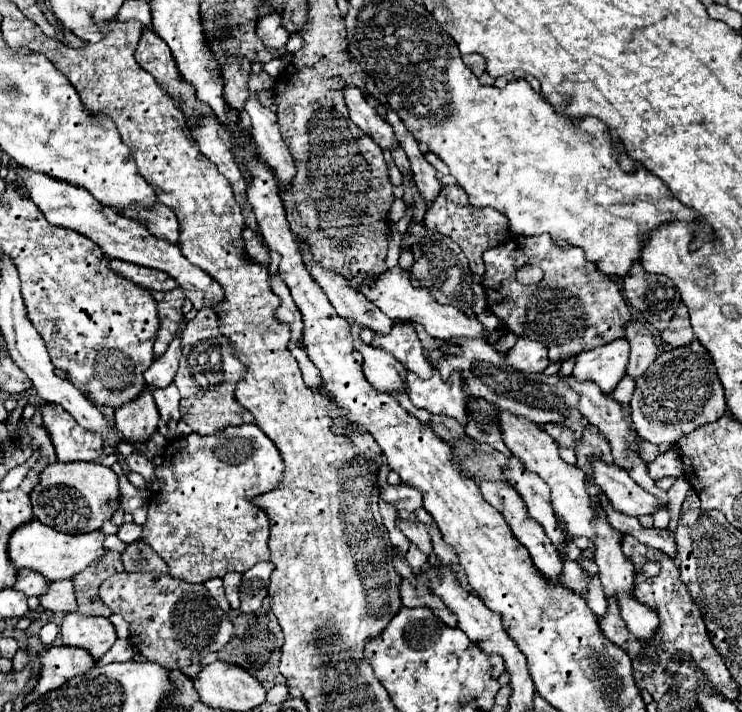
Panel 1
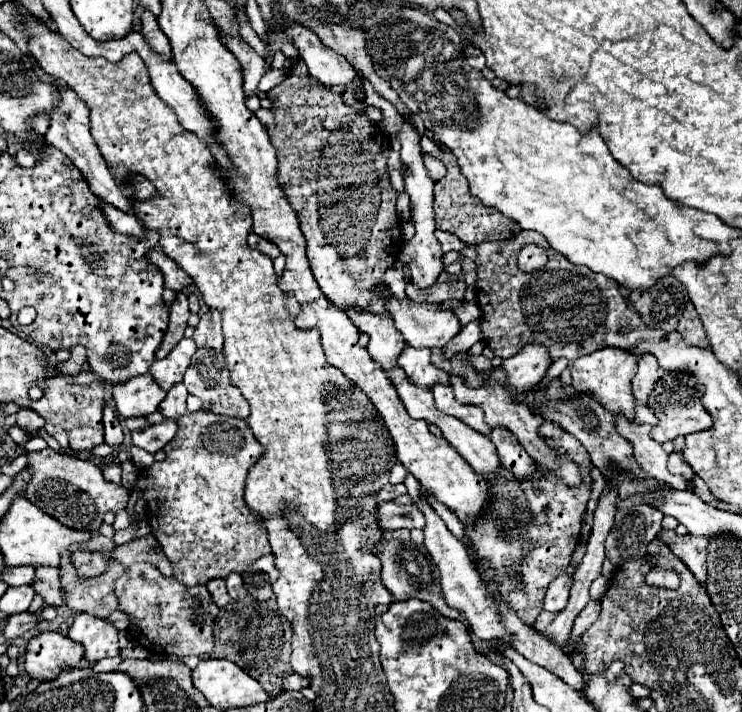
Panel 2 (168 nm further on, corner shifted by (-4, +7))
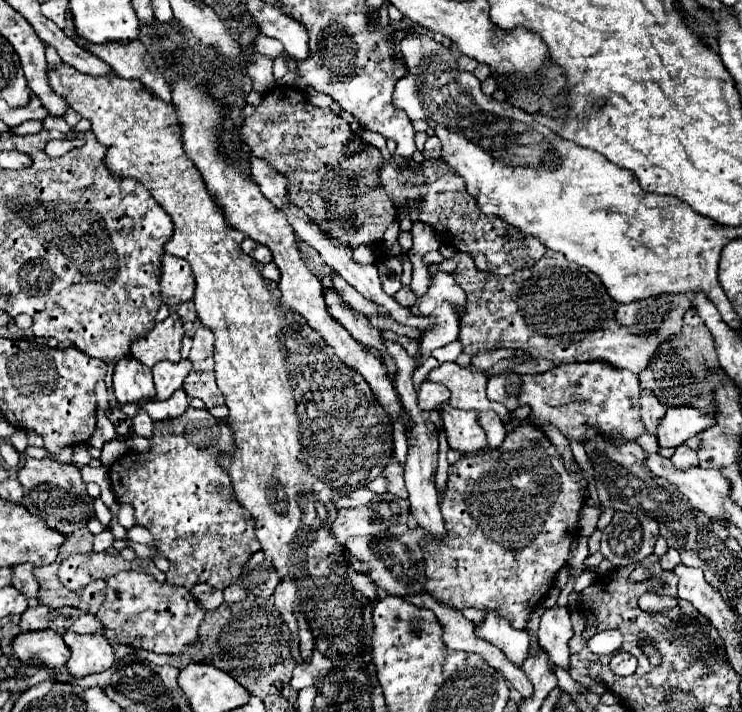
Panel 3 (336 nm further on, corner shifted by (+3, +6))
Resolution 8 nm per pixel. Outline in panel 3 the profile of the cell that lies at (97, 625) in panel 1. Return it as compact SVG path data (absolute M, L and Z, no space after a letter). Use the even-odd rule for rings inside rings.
M66 631L64 641L72 651L72 657L66 663L72 677L84 677L90 673L100 673L100 671L112 667L112 663L114 663L112 647L102 633L78 635L74 631Z

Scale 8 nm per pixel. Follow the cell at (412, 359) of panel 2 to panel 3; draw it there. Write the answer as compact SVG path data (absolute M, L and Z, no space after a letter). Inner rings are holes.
M430 379L422 381L422 385L418 387L416 395L418 395L418 407L422 411L438 409L438 405L442 405L442 403L446 403L450 399L448 389L444 385L440 385L440 383L430 381Z

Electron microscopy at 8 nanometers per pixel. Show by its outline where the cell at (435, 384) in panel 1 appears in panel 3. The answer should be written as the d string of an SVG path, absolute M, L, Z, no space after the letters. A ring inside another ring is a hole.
M442 403L440 417L452 449L466 455L486 449L486 435L476 419L476 411L460 411L452 409L448 403Z

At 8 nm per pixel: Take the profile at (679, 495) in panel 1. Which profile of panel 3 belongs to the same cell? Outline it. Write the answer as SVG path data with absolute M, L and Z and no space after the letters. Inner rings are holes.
M670 547L670 549L660 557L660 565L662 565L662 569L674 569L676 563L680 563L680 553Z

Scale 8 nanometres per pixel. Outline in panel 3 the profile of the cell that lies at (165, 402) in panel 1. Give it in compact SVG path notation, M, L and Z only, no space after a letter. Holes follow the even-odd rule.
M178 389L170 399L166 401L148 401L142 405L142 409L152 417L152 421L164 421L180 417L188 407L188 395Z

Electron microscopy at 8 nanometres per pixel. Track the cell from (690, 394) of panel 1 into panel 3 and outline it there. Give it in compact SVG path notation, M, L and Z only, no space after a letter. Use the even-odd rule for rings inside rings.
M688 405L666 407L666 415L658 423L658 445L660 447L678 447L692 435L712 427L714 415L704 413L702 409Z

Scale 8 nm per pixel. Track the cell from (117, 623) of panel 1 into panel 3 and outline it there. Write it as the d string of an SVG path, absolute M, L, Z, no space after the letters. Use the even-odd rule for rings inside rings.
M84 613L70 625L70 631L76 631L76 633L100 633L100 631L104 631L104 625L96 615Z

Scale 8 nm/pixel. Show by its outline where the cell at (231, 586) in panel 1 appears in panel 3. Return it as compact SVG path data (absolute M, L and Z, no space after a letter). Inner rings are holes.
M232 585L224 589L224 601L244 601L246 599L246 591L240 585Z

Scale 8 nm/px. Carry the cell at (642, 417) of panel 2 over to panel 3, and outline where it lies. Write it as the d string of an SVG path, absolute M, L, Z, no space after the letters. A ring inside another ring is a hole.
M642 433L640 437L638 437L638 445L646 451L646 453L656 453L660 447L658 447L658 443L656 443L656 437L652 435L652 433Z

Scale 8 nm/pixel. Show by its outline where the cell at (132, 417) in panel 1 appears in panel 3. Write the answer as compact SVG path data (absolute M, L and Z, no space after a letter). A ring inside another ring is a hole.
M120 359L114 367L114 395L118 405L146 403L154 399L154 383L150 367L136 363L136 359Z

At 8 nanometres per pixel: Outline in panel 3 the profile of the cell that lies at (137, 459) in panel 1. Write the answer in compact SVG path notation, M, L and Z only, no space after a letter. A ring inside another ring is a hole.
M144 409L134 417L134 433L140 435L140 437L146 437L146 439L152 439L152 429L154 429L154 423L152 419L148 417L148 413L144 413Z

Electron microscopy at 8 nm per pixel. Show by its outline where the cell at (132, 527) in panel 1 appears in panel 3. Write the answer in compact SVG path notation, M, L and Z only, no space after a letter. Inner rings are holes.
M106 527L100 535L94 537L94 551L106 551L106 549L112 547L112 543L114 543L114 535L112 535L112 531Z

